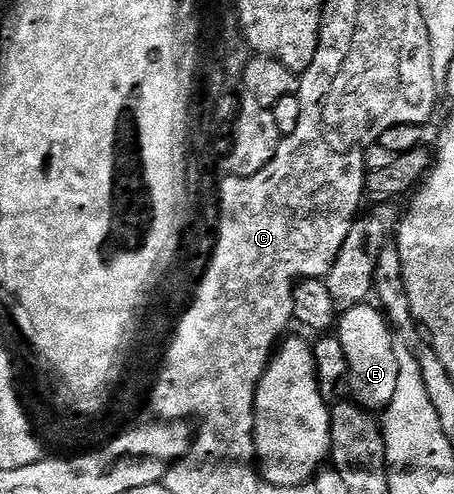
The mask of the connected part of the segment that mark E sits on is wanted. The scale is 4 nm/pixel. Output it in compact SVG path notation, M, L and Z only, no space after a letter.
M372 303L343 310L338 317L338 336L342 343L342 351L346 351L351 400L369 411L387 409L398 387L398 359L394 338L383 312Z

